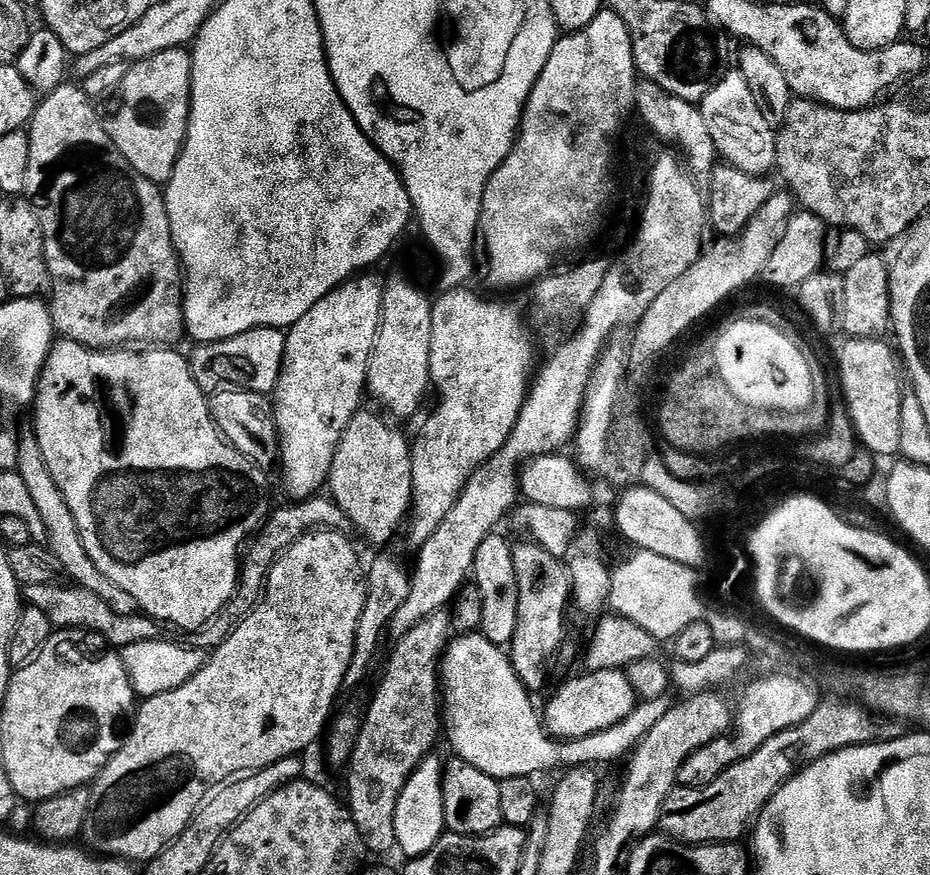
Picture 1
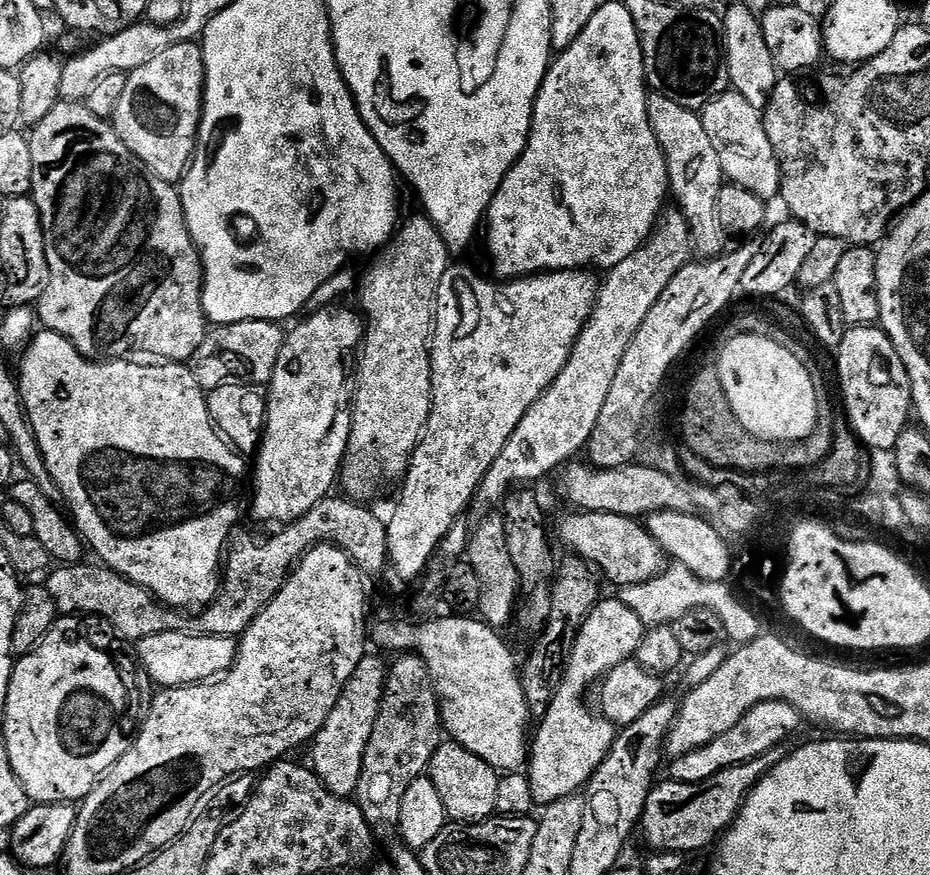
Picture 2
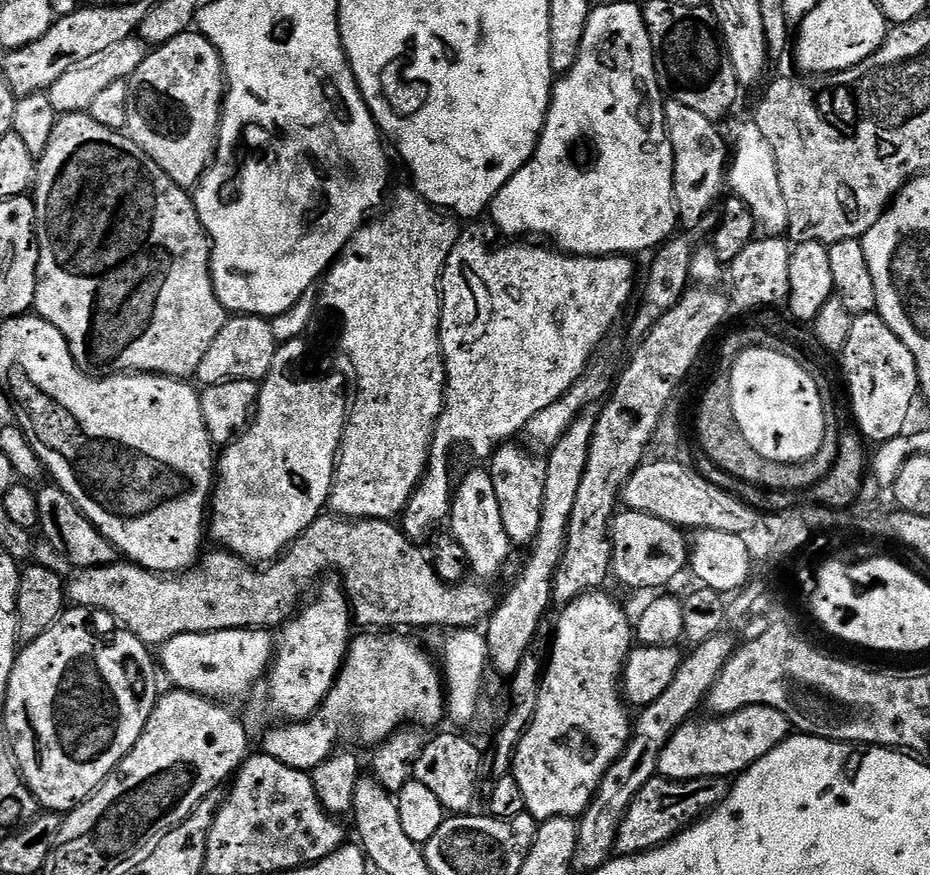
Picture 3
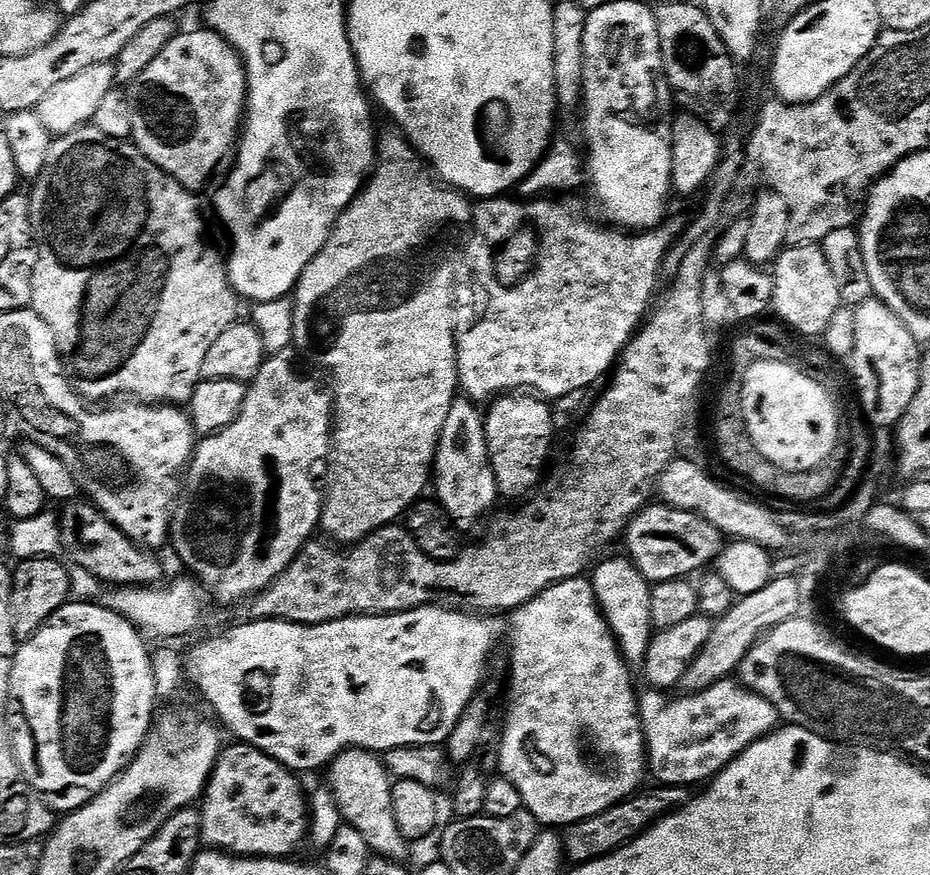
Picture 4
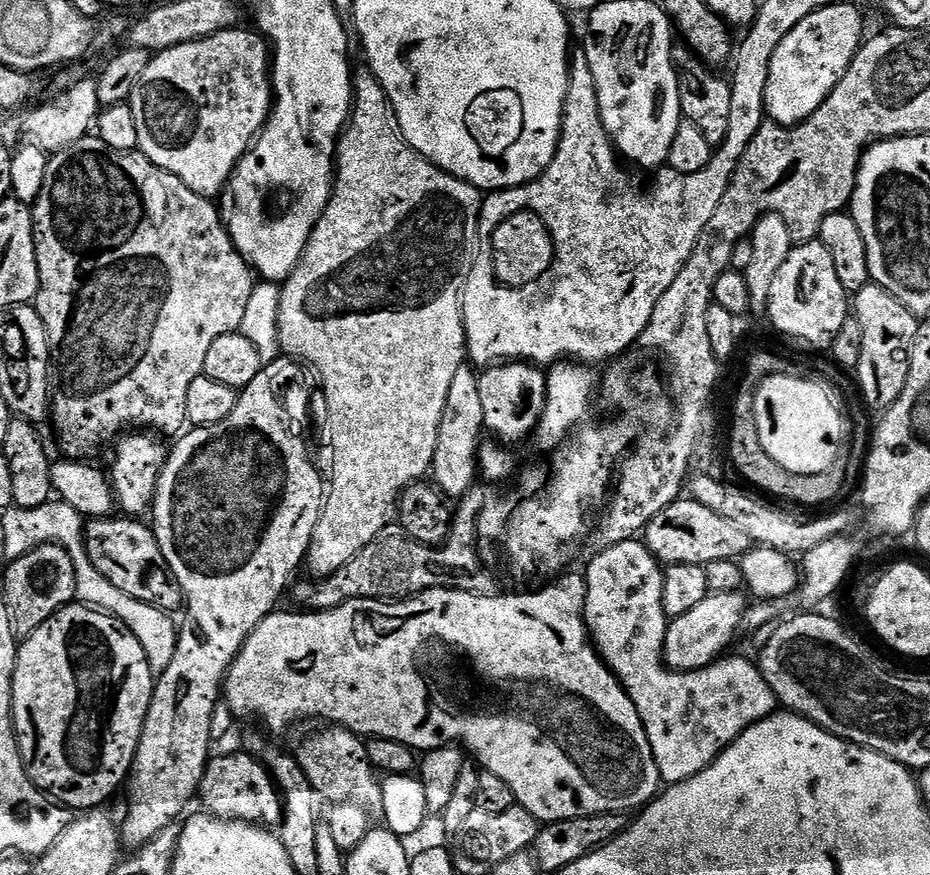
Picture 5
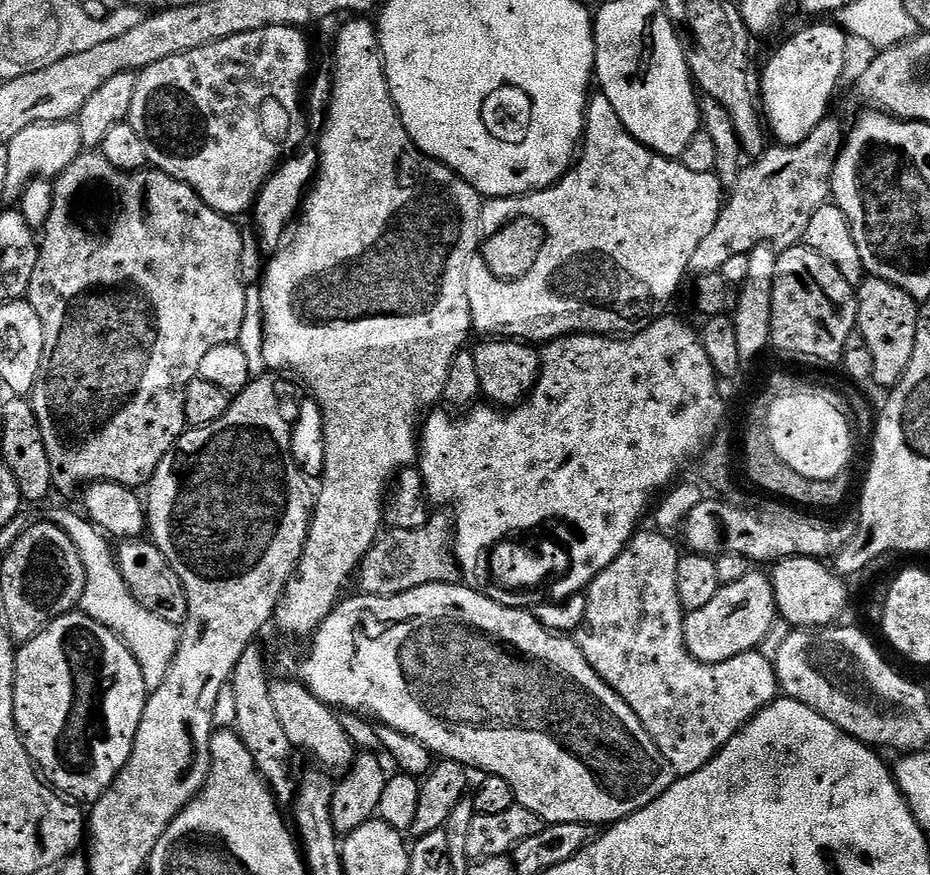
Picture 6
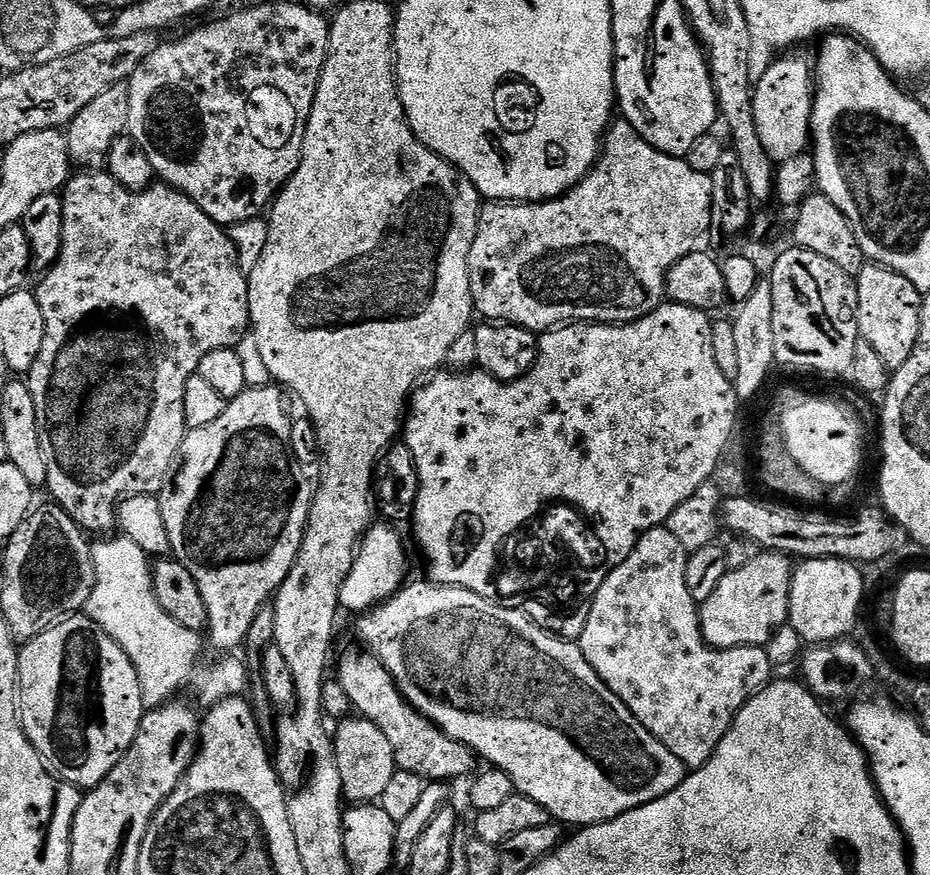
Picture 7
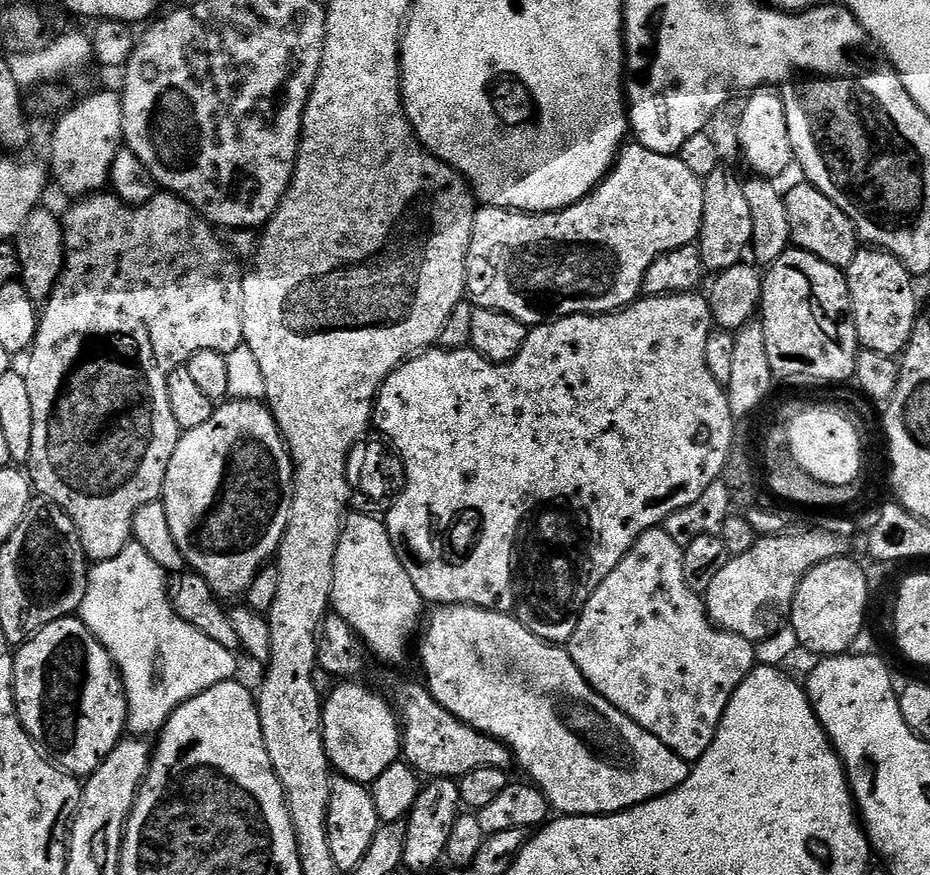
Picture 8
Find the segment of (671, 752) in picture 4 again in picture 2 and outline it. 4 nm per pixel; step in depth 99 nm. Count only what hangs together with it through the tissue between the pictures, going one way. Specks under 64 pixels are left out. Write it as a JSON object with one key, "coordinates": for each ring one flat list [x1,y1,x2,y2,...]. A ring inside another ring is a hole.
{"coordinates":[[771,700,754,706,745,714,742,722,738,722,738,726,734,726,734,730,714,738,714,742,710,742,704,748,675,757,671,761,671,779,691,784,702,782,706,778,714,778,714,774,718,774,730,766,738,766,742,762,750,762,760,756,768,756,771,748,778,747,787,736,794,735,799,730,800,724,802,725,800,711,781,700]]}

